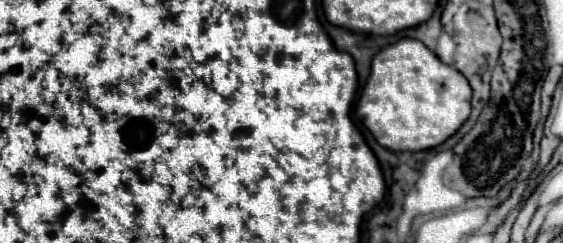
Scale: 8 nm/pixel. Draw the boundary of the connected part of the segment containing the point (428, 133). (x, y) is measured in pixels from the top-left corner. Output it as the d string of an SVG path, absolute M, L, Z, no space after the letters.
M401 39L373 57L371 75L359 97L357 119L389 151L439 147L469 119L471 85L455 67L445 65L419 39Z

